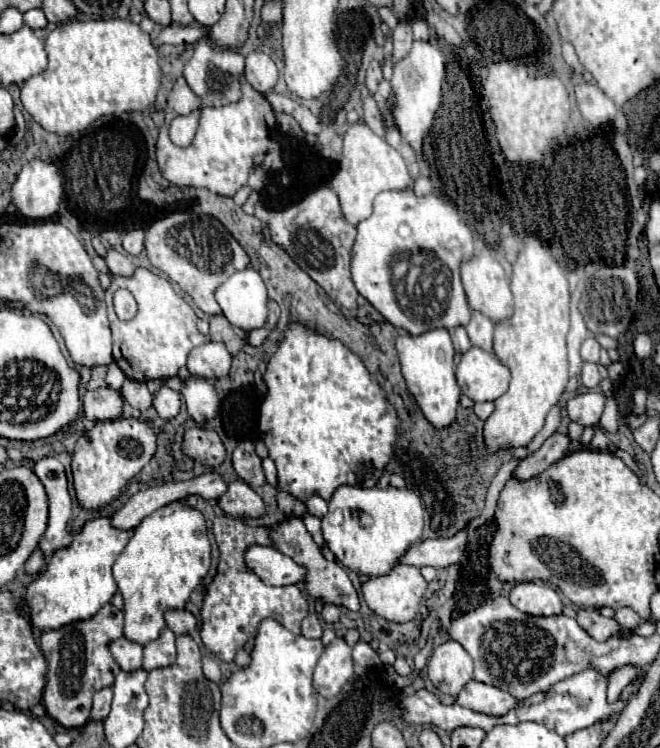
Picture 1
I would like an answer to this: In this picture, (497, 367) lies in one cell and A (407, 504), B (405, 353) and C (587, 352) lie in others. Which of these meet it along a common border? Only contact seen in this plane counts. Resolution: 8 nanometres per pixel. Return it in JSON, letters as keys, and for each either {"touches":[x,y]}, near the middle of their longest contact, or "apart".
{"A":"apart","B":{"touches":[456,379]},"C":"apart"}

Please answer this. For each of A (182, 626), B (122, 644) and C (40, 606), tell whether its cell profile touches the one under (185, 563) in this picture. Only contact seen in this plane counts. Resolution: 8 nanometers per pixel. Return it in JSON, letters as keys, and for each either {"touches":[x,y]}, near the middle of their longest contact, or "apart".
{"A":{"touches":[169,608]},"B":{"touches":[133,639]},"C":{"touches":[115,560]}}

